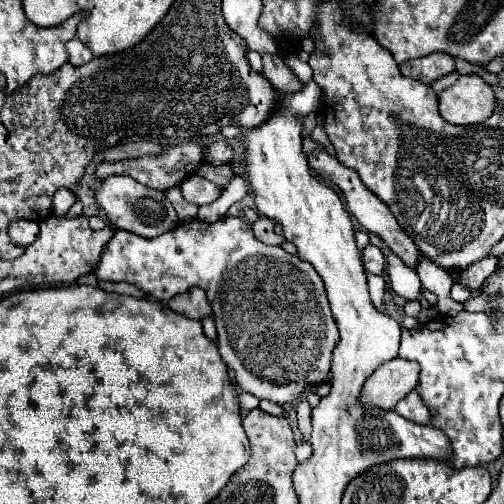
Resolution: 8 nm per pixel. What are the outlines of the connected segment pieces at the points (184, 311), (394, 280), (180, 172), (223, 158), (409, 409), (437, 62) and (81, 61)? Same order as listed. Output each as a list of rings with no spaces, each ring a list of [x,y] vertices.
[[[193,287],[187,293],[173,297],[169,301],[169,307],[185,317],[191,317],[191,319],[203,319],[203,317],[211,315],[211,305],[207,303],[205,291],[199,287]]]
[[[369,233],[369,239],[373,245],[381,247],[381,251],[387,257],[387,273],[391,281],[391,289],[395,295],[411,301],[411,299],[421,299],[421,281],[417,277],[417,271],[409,265],[405,265],[397,255],[391,253],[391,249],[377,237]]]
[[[183,143],[183,145],[177,145],[177,147],[169,147],[167,153],[159,155],[159,157],[147,155],[147,157],[137,157],[137,159],[123,159],[123,161],[117,161],[117,163],[105,163],[103,161],[103,163],[97,165],[97,177],[105,179],[109,175],[129,175],[129,177],[133,177],[135,181],[139,181],[147,187],[165,191],[169,187],[175,187],[175,185],[183,183],[189,175],[193,175],[197,171],[197,167],[201,163],[203,163],[203,147],[197,145],[197,143]]]
[[[213,141],[205,145],[205,161],[211,165],[227,165],[233,159],[233,147],[225,141]]]
[[[411,391],[407,397],[403,397],[403,399],[397,403],[395,411],[397,411],[401,417],[413,421],[413,423],[427,425],[427,423],[431,421],[431,417],[429,417],[431,413],[429,413],[427,405],[421,401],[421,397],[419,397],[417,391]]]
[[[431,53],[419,59],[411,59],[399,65],[405,77],[417,79],[421,83],[433,83],[439,77],[445,77],[455,71],[455,59],[447,53]]]
[[[77,37],[67,43],[67,53],[69,53],[69,63],[75,65],[75,67],[85,65],[85,63],[89,63],[93,59],[91,51]]]

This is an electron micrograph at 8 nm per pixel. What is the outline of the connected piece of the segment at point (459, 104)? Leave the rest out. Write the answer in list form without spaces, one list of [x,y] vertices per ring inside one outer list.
[[[461,75],[439,95],[441,117],[453,125],[483,123],[495,109],[495,93],[479,75]]]

